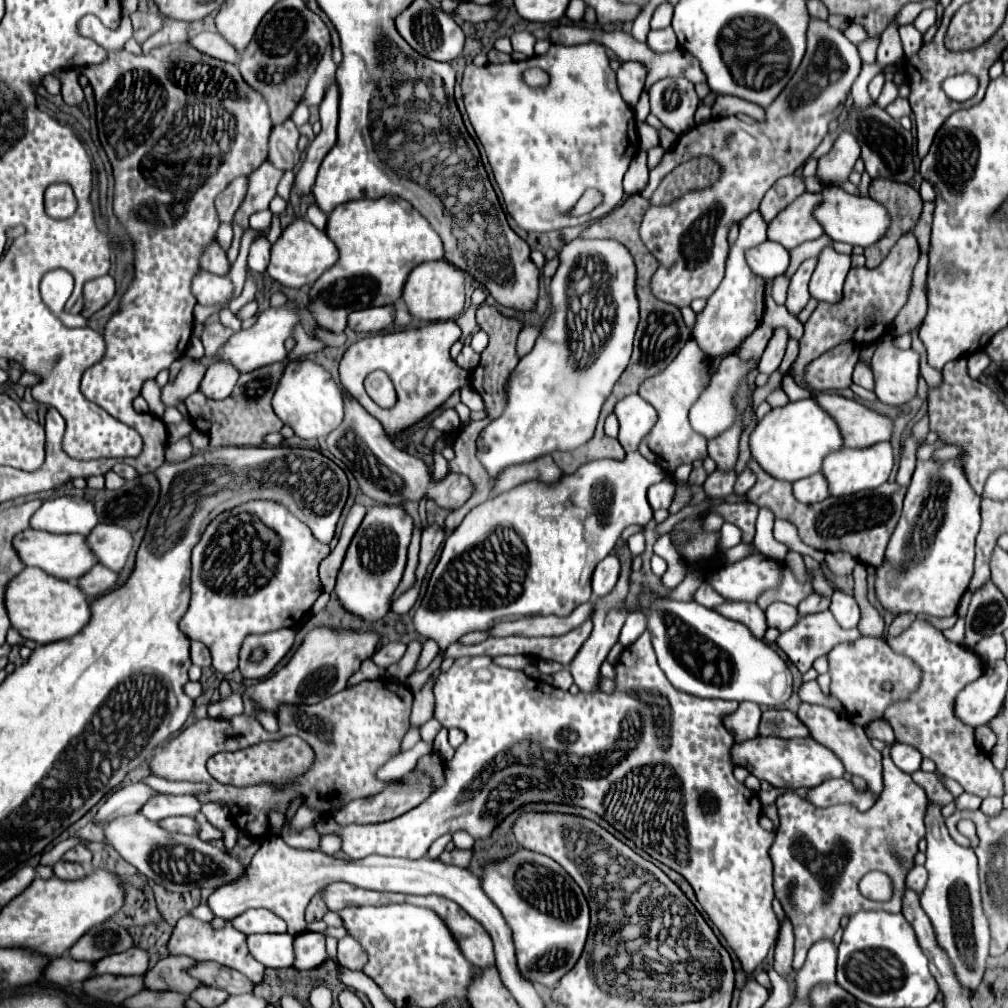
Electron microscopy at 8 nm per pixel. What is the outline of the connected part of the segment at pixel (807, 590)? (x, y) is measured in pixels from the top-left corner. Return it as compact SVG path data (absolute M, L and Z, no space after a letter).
M781 562L781 582L779 582L779 586L775 586L775 588L769 588L769 590L765 590L759 598L757 598L757 606L761 608L761 610L765 610L771 602L787 602L787 604L791 604L791 606L797 606L801 600L805 600L809 594L813 594L813 586L809 586L809 584L803 584L803 582L799 582L797 578L795 578L795 574L793 574L793 570L789 568L789 566L785 566L783 562Z

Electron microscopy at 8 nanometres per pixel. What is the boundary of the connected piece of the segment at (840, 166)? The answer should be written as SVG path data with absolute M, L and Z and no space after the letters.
M847 130L841 132L839 138L835 140L835 146L831 148L831 152L819 160L817 176L821 178L821 182L825 186L837 184L839 180L847 180L859 154L861 154L861 148L859 148L857 138Z

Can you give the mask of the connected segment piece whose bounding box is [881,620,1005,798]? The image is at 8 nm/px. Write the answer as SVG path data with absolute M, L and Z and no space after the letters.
M915 620L899 636L883 634L881 638L885 638L895 652L901 652L903 656L915 660L923 672L921 688L915 692L915 696L911 696L907 704L897 704L897 708L889 708L889 712L885 712L883 716L893 726L897 742L905 742L917 748L925 758L937 764L937 772L941 776L957 780L965 792L979 798L1001 798L1005 794L1001 772L993 766L989 754L977 746L975 728L955 716L955 698L969 682L977 680L985 672L983 660L973 650L949 642L941 630L925 620Z

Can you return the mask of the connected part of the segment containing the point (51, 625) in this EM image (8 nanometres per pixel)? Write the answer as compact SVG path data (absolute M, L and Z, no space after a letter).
M25 568L21 576L15 576L9 582L9 588L5 592L5 606L11 626L17 628L23 638L35 640L37 644L73 638L91 620L91 606L81 586L77 582L59 580L41 568Z

